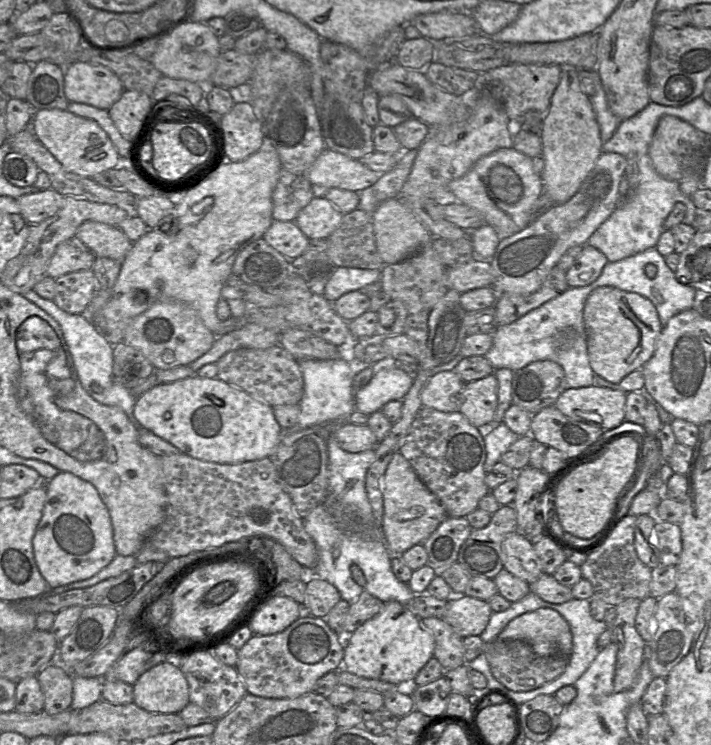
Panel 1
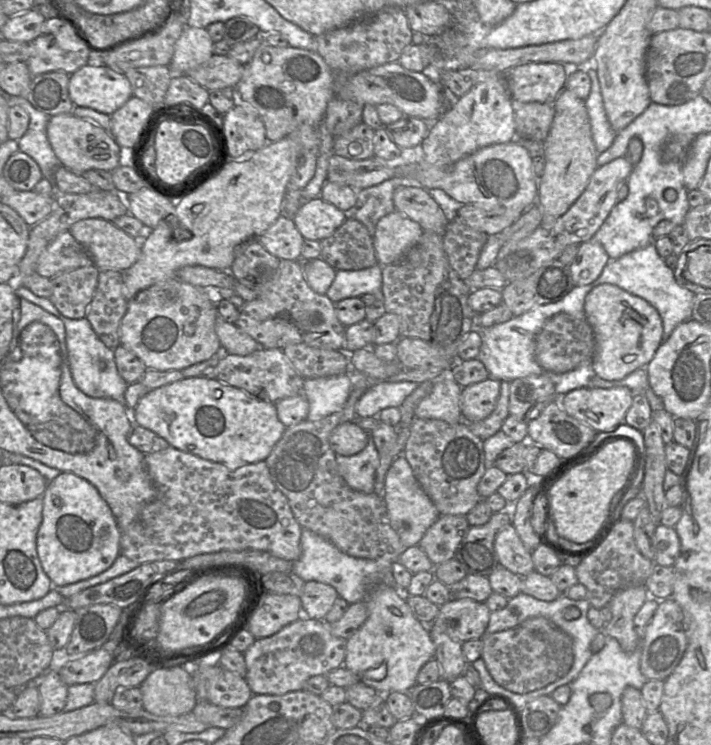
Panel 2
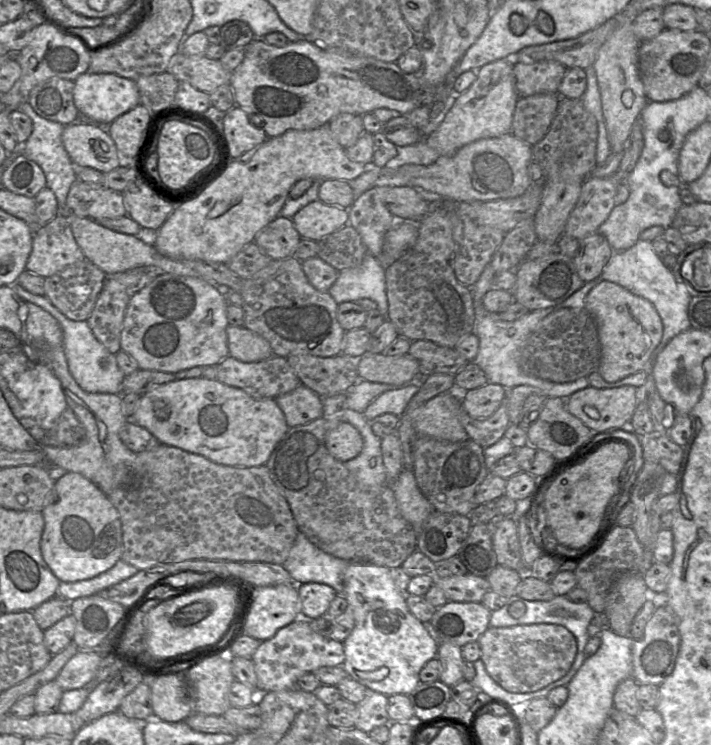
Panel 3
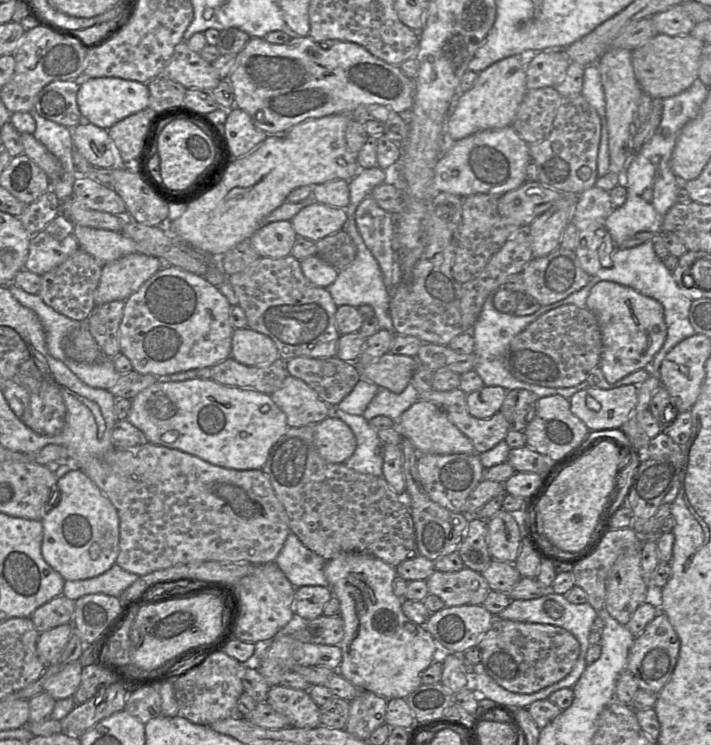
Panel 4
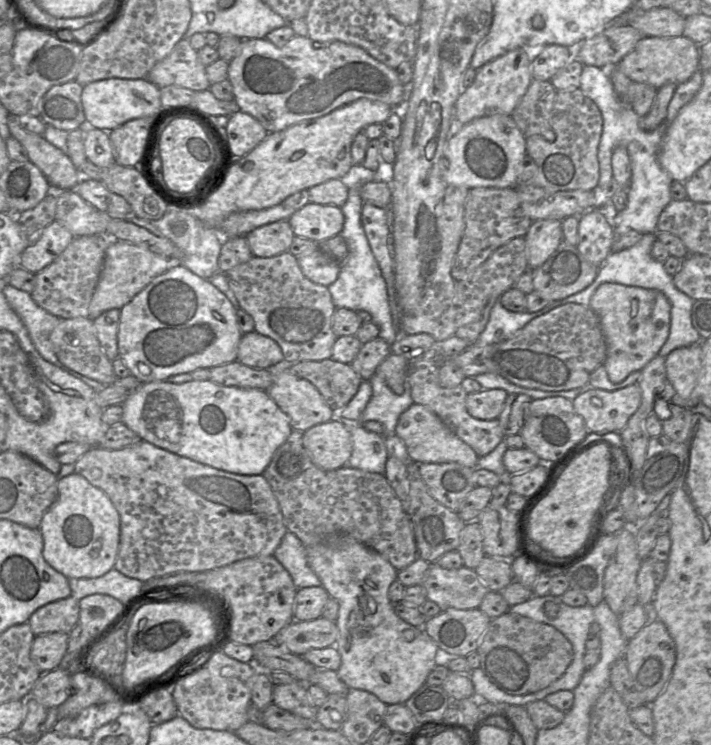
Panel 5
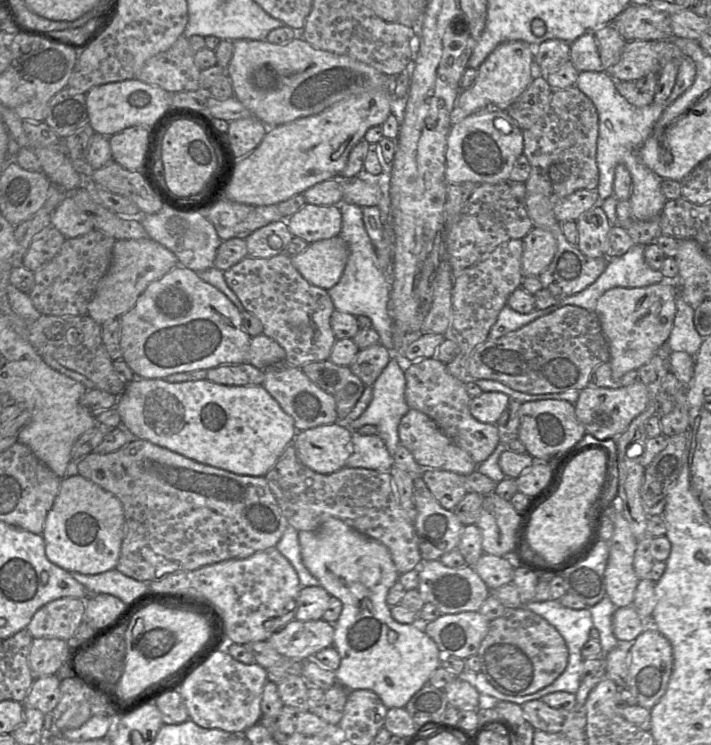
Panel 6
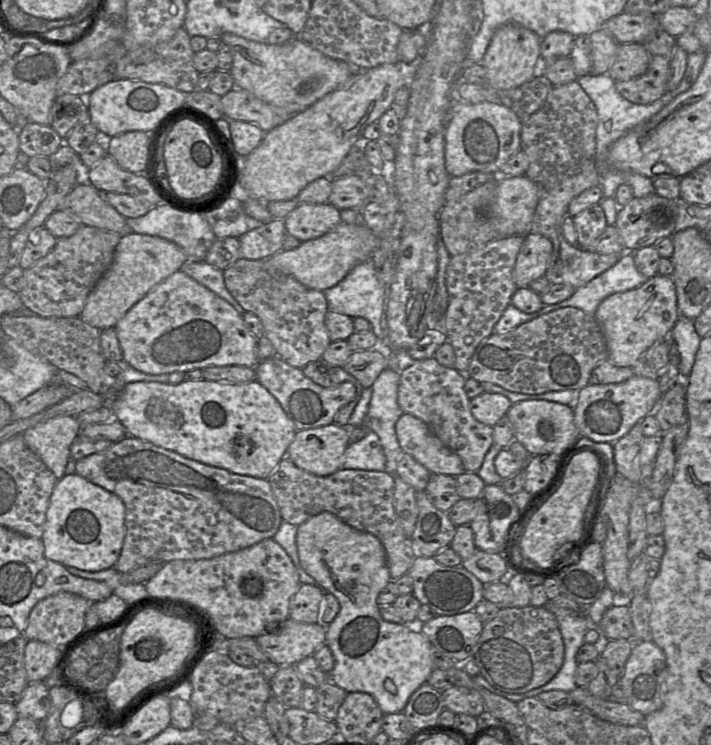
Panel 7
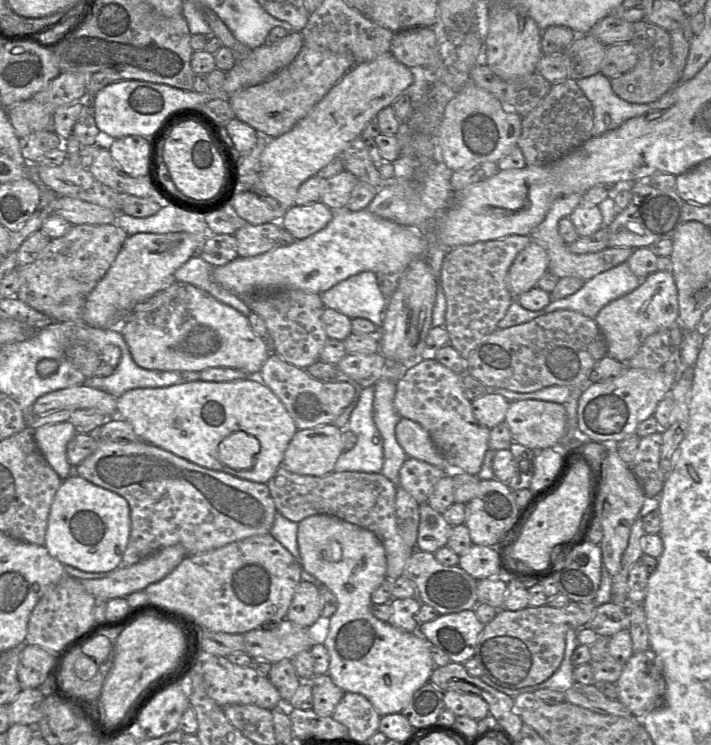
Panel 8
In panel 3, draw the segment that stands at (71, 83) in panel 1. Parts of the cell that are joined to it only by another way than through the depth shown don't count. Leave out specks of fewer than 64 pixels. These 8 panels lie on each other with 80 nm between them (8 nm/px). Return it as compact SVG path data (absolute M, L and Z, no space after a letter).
M87 71L74 80L73 100L80 114L84 114L94 124L110 124L114 119L140 104L136 82L113 73L93 73Z

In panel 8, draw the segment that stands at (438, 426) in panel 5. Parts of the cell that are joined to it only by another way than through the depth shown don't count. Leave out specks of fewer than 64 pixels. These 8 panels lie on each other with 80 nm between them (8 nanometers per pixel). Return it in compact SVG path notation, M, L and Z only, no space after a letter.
M401 417L395 428L395 435L408 457L452 472L453 469L439 453L429 433L417 422Z

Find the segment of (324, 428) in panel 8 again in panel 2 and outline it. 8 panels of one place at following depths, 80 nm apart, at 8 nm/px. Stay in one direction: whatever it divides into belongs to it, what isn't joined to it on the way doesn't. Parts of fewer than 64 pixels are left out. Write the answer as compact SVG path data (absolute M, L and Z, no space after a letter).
M356 421L345 422L334 429L330 436L332 450L342 456L353 456L361 452L370 440L370 433Z

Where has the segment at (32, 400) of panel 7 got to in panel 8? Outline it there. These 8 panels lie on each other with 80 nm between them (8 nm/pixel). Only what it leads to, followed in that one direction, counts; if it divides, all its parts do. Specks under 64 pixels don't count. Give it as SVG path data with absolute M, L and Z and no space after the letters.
M84 384L55 390L40 396L31 407L31 415L58 409L95 410L108 418L116 416L117 397Z

